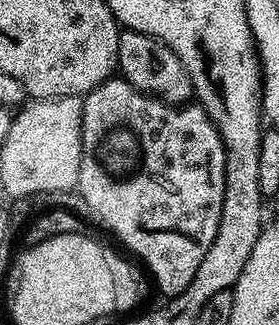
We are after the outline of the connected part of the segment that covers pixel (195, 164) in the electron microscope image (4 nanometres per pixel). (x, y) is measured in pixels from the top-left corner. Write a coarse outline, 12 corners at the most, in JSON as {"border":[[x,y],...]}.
{"border":[[115,75],[81,98],[82,201],[167,298],[224,203],[206,110]]}

